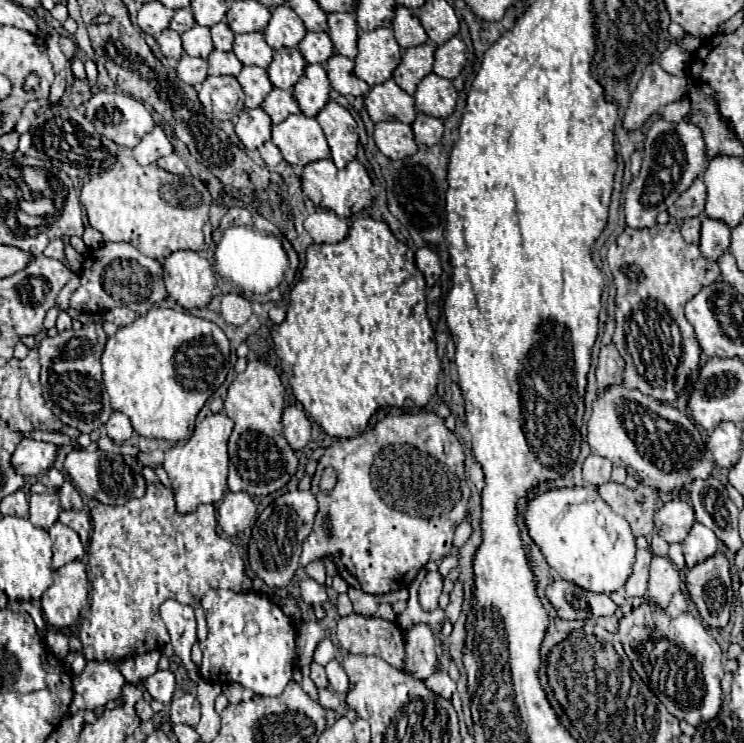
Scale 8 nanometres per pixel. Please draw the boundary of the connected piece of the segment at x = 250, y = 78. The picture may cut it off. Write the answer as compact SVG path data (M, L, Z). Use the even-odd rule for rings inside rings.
M244 66L240 74L236 76L240 86L246 94L246 108L256 108L262 104L268 90L272 90L272 84L268 80L268 74L264 68L258 66Z

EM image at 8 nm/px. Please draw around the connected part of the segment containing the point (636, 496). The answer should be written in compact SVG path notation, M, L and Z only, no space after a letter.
M606 482L598 486L598 492L602 500L632 526L634 536L654 534L654 516L658 510L656 502L660 496L654 486L638 482L636 488L628 488L626 484Z

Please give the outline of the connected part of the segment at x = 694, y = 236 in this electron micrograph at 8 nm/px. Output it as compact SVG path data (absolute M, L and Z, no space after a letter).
M686 218L682 220L682 236L690 244L700 242L700 218Z

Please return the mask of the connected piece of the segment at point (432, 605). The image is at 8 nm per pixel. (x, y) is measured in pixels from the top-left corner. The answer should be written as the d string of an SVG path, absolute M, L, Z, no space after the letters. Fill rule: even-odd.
M436 570L436 572L428 572L426 578L422 580L420 584L420 590L418 590L418 598L420 598L420 606L426 610L426 612L432 612L438 608L438 598L442 594L442 574Z

